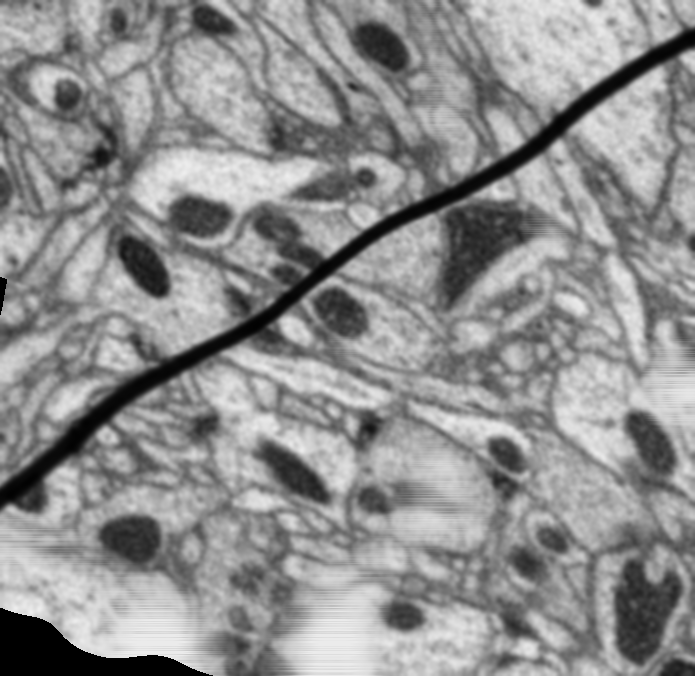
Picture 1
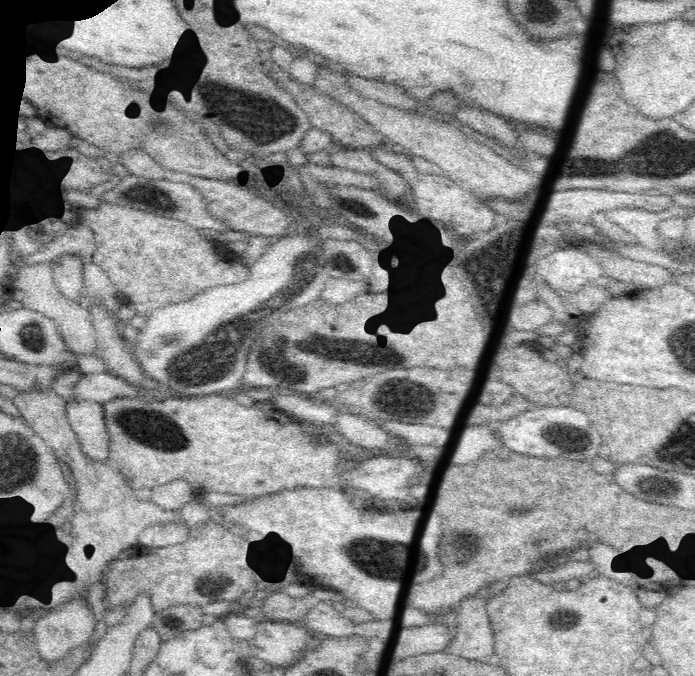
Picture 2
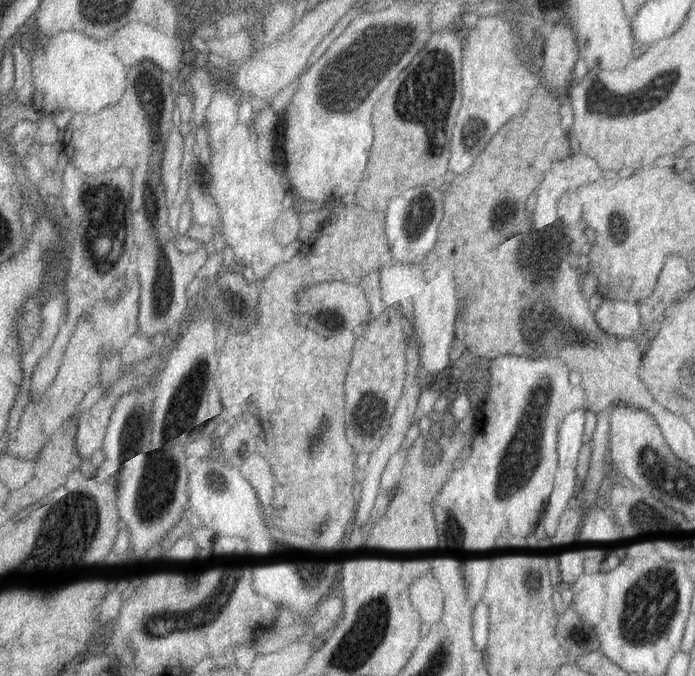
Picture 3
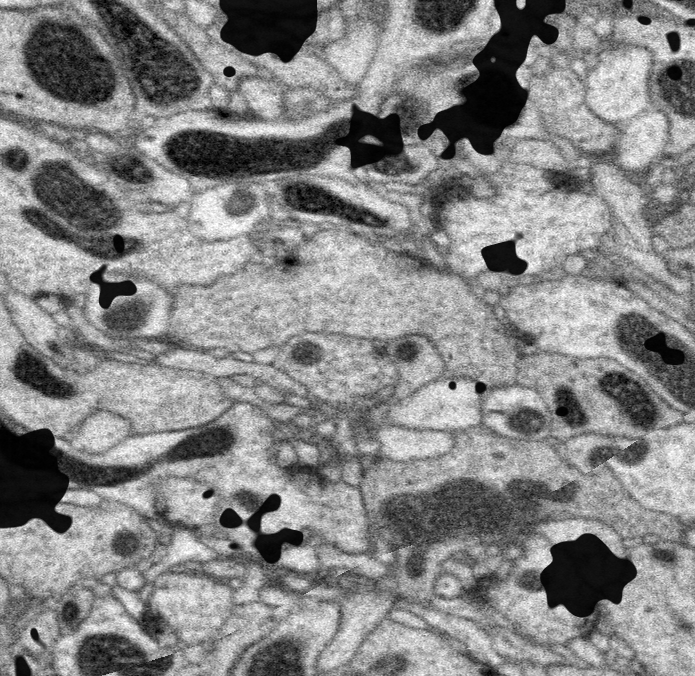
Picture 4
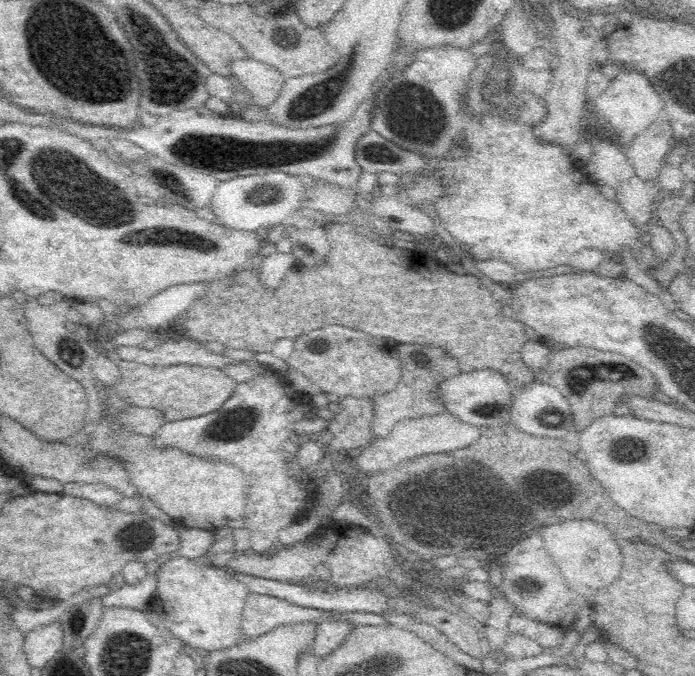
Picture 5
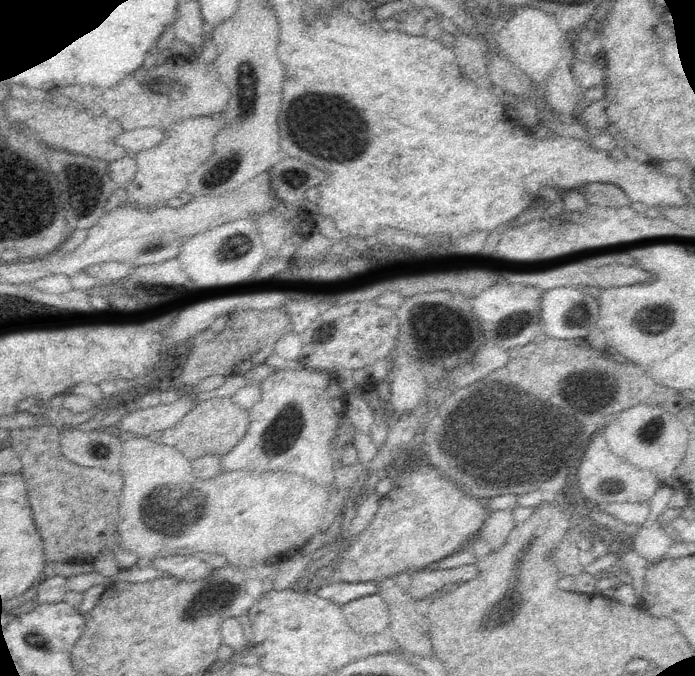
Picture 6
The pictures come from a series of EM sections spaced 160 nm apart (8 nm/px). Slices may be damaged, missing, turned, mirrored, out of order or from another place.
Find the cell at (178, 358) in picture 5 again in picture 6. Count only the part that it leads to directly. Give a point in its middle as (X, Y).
(144, 423)

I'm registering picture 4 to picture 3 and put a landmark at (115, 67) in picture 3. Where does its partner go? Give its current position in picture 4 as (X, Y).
(629, 99)

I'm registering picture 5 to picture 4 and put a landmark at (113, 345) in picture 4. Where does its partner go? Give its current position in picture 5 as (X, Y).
(125, 340)

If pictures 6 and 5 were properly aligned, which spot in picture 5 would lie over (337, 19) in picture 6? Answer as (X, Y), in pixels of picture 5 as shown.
(458, 25)

